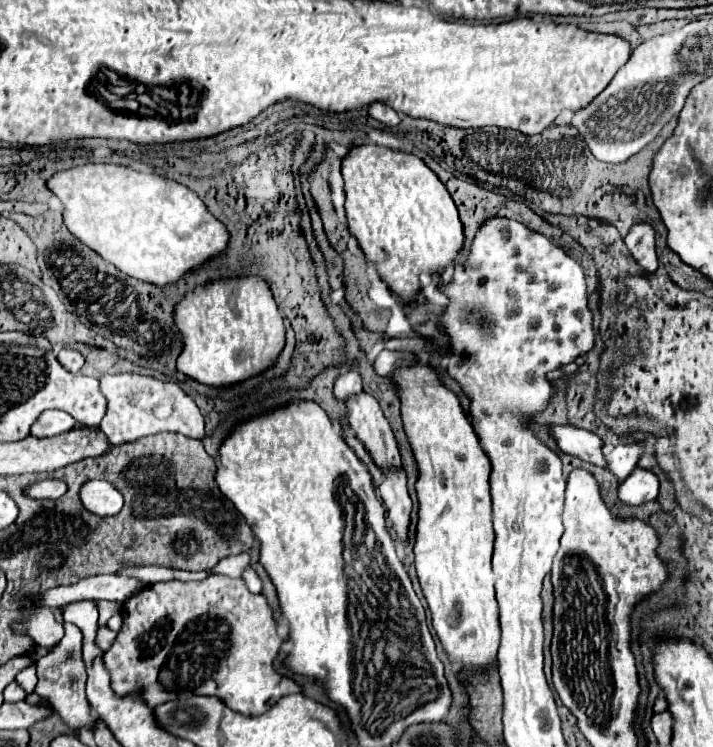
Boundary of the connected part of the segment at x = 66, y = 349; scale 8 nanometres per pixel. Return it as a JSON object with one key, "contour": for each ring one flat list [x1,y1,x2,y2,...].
{"contour":[[62,346,58,352,58,360,62,362,62,366,66,366,68,370,72,370,72,374,78,374,78,370,84,366,84,356,70,348,70,346]]}

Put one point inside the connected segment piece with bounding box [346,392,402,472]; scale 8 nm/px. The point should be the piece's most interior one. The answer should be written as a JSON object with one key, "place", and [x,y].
{"place":[365,416]}

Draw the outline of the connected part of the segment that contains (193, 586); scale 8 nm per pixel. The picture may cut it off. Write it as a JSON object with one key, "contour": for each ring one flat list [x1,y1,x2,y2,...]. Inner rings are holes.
{"contour":[[210,576,202,582,156,582,154,586,126,600,122,616,124,626,118,632,112,648,104,654,116,694,132,694,144,686,146,692,142,698,152,708,170,700,186,700,190,696,218,696,228,708,248,716,258,716,268,710,272,698,278,702,286,694,302,692,302,686,290,676,276,672,274,660,284,638,276,634,274,614,266,598,262,594,252,594,244,580]]}

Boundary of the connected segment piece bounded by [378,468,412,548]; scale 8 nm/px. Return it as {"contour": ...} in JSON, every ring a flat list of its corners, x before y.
{"contour":[[388,470,382,484,378,486,378,496,384,500,388,510,388,520,398,534,398,546,406,546,406,532,410,524,412,500,406,490,406,474,404,470]]}

